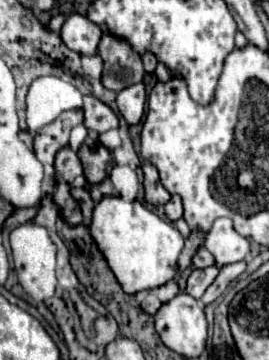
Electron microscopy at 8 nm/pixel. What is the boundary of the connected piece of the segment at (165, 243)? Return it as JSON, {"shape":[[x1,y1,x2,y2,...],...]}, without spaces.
{"shape":[[102,197,92,211,90,235,128,295,144,289,158,289,176,277,176,261,184,247,184,239,170,221,160,219,138,201]]}

